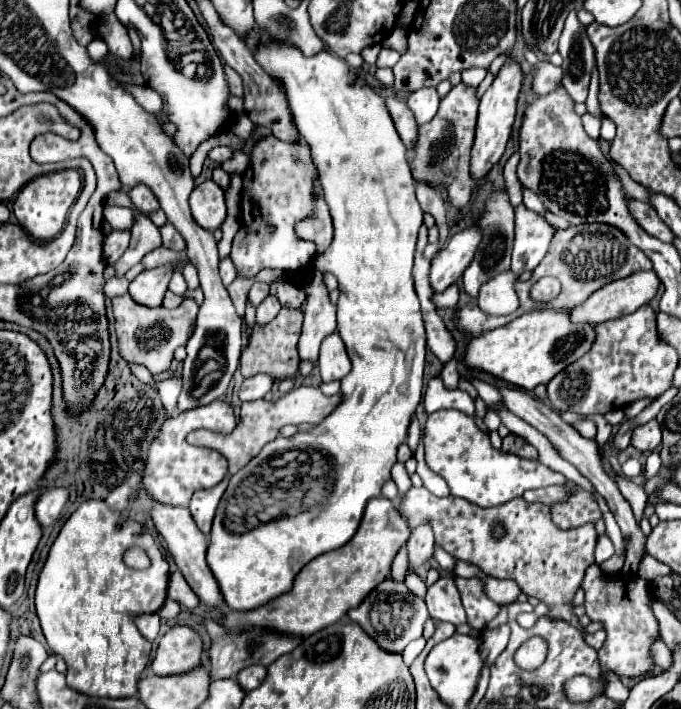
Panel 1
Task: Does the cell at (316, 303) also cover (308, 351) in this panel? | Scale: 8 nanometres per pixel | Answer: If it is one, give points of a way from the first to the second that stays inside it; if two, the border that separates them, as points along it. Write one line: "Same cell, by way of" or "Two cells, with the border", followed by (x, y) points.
Same cell, by way of (310, 327)

